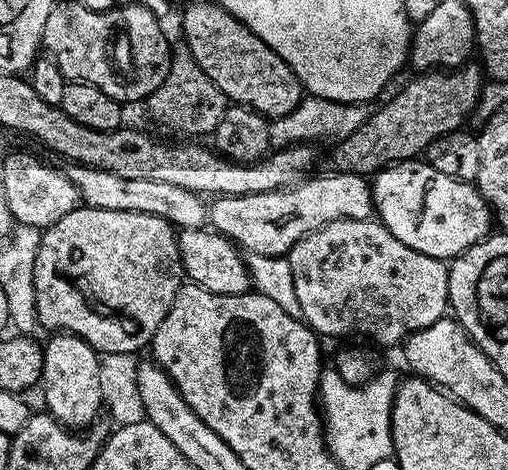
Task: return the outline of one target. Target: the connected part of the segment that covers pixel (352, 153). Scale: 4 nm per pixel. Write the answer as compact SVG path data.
M460 67L450 70L450 72L432 71L415 75L415 78L388 105L381 106L376 113L374 110L368 116L366 123L357 127L357 131L353 131L353 135L349 135L334 146L334 172L374 175L381 169L398 165L400 161L410 161L426 154L429 143L433 143L438 137L444 137L447 133L460 132L464 128L463 120L470 113L476 112L479 94L482 93L485 84L484 74L478 68L476 68L477 70L467 68Z

